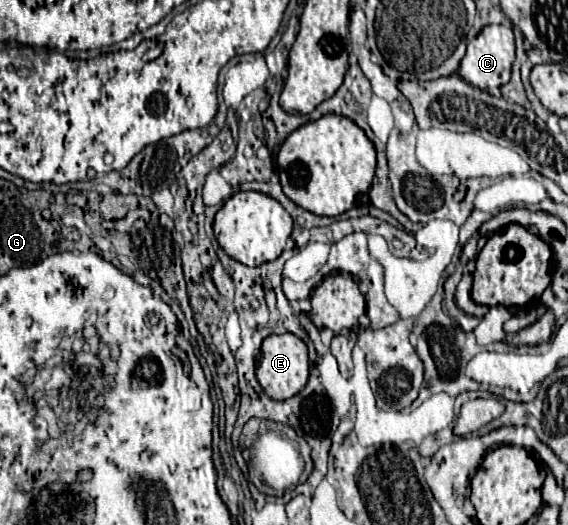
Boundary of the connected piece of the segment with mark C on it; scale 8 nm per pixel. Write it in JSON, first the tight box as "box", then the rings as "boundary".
{"box":[458,24,514,97],"boundary":[[[488,24],[478,32],[476,38],[472,38],[468,42],[468,50],[466,50],[466,56],[460,62],[458,74],[468,84],[478,86],[480,90],[484,91],[487,88],[489,94],[500,97],[502,84],[506,84],[510,80],[512,60],[514,60],[514,34],[512,34],[512,28],[506,28],[506,26],[500,26],[500,24]]]}

